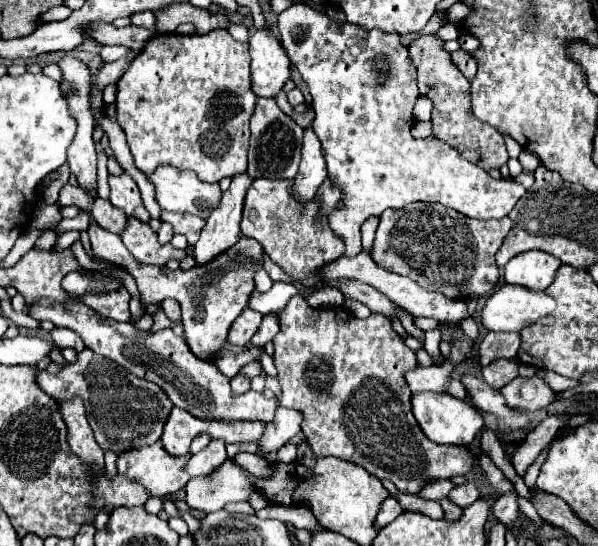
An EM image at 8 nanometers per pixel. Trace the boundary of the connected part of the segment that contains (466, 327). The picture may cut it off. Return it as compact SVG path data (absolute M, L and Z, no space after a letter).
M466 318L466 320L462 320L462 322L460 322L460 328L464 330L464 334L466 334L470 340L478 342L478 336L480 336L480 332L478 332L478 326L476 326L476 322L474 322L472 318Z

